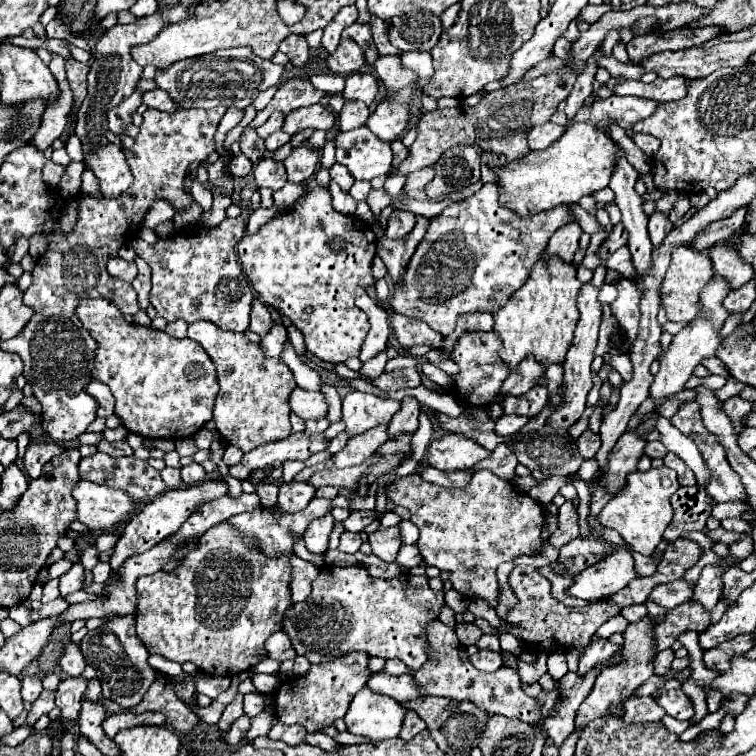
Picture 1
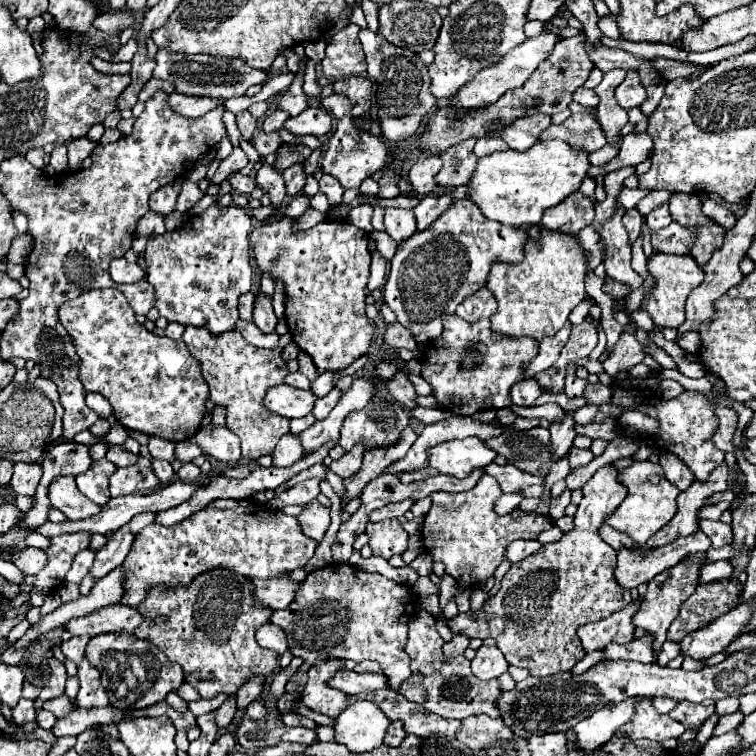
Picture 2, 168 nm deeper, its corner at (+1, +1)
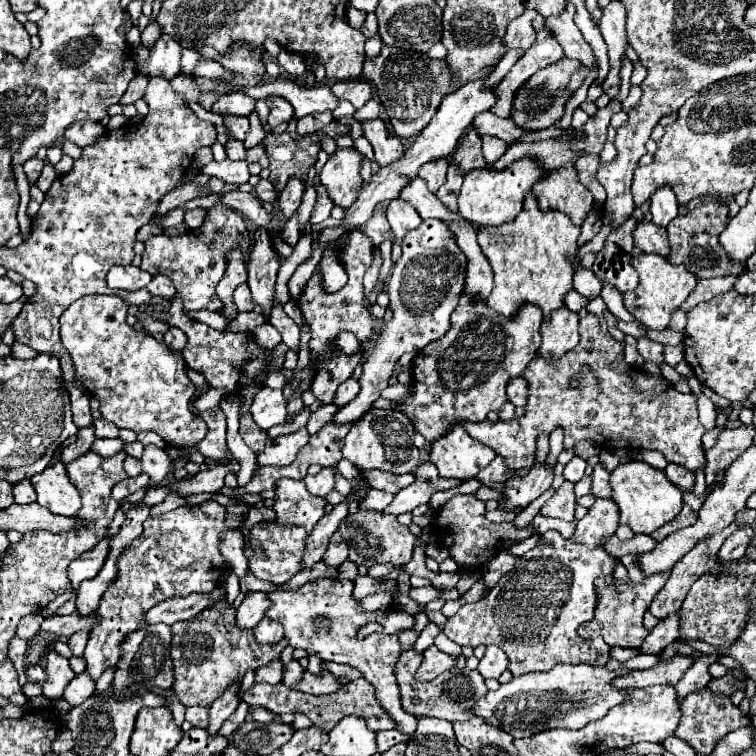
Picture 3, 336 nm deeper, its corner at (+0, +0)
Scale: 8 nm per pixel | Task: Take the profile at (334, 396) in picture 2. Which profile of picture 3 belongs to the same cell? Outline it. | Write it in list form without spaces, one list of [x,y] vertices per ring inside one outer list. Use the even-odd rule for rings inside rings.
[[[349,378],[337,388],[337,396],[333,398],[333,404],[343,406],[343,404],[351,402],[357,396],[357,392],[359,392],[359,382],[355,378]]]

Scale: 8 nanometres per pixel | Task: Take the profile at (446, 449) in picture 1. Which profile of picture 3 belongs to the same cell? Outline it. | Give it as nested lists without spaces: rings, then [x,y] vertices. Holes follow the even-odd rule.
[[[461,426],[451,430],[447,436],[437,438],[431,446],[431,462],[443,478],[475,478],[493,458],[495,452],[473,440]]]

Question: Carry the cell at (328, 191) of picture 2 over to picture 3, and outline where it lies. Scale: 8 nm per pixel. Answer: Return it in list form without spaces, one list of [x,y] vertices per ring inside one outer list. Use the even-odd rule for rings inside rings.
[[[317,184],[317,204],[313,208],[313,214],[311,214],[311,222],[313,224],[319,224],[323,222],[325,218],[329,218],[331,210],[333,210],[333,200],[329,200],[329,196],[325,196],[325,188],[321,188],[321,184]]]

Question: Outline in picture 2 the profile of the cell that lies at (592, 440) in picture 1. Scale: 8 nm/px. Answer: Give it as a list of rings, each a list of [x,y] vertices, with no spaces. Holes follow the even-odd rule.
[[[572,447],[570,453],[568,453],[570,469],[576,469],[576,467],[582,467],[582,465],[588,465],[592,459],[594,459],[594,455],[592,455],[590,449],[576,449],[576,447]]]

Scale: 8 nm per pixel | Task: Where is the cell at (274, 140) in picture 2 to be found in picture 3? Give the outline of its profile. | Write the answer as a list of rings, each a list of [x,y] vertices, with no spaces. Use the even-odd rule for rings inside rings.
[[[259,142],[257,146],[253,146],[253,148],[247,152],[247,162],[259,162],[263,168],[269,166],[269,160],[265,158],[265,146],[263,146],[263,142]]]

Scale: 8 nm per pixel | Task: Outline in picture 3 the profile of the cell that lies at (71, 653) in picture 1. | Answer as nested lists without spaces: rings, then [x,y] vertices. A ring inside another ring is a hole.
[[[81,630],[81,632],[77,632],[75,636],[69,638],[69,648],[71,648],[73,656],[81,656],[83,654],[83,648],[85,648],[87,640],[89,640],[89,632],[85,632],[85,630]]]

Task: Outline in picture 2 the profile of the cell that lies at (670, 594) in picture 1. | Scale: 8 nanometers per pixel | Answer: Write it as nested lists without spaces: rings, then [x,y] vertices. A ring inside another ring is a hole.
[[[714,561],[714,563],[708,563],[702,567],[700,571],[700,583],[710,583],[710,581],[716,581],[716,579],[722,579],[722,577],[730,577],[734,573],[734,567],[730,561]]]

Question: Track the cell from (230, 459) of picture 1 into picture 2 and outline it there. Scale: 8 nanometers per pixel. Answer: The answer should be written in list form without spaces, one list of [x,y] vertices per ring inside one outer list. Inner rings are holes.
[[[202,427],[192,439],[204,455],[210,455],[228,465],[236,465],[240,461],[240,439],[228,427]]]

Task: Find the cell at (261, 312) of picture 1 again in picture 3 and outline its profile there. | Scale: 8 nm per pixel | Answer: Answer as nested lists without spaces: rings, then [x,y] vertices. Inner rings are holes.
[[[239,284],[239,286],[237,286],[237,290],[233,292],[233,302],[235,302],[235,306],[237,306],[237,312],[251,312],[251,310],[255,308],[247,284]]]

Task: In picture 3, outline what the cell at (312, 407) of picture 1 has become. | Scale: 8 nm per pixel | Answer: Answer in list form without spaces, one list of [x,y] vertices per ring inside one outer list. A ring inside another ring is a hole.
[[[269,386],[261,388],[253,398],[251,414],[257,426],[263,430],[283,424],[287,420],[287,400],[283,396],[283,390],[273,390]]]

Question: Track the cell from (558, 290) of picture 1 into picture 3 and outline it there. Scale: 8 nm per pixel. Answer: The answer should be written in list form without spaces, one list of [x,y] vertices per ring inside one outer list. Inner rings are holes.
[[[533,194],[525,196],[523,210],[513,222],[481,228],[477,240],[495,274],[495,288],[487,298],[487,306],[509,320],[525,304],[539,306],[545,320],[549,320],[557,308],[567,308],[565,296],[573,290],[575,272],[569,258],[579,250],[577,236],[579,228],[573,226],[567,214],[541,212]]]

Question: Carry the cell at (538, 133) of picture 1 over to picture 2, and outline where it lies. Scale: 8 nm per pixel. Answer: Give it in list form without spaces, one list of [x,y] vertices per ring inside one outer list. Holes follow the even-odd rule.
[[[534,113],[532,117],[520,117],[512,125],[506,125],[500,131],[500,137],[508,143],[510,149],[526,151],[526,147],[532,147],[532,143],[538,141],[538,135],[552,125],[550,115]]]

